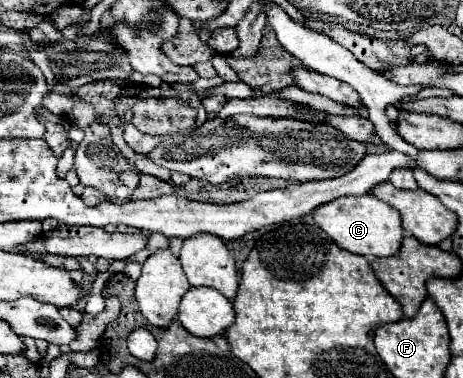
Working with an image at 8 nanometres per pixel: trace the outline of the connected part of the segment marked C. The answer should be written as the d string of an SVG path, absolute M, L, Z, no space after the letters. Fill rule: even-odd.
M372 195L334 199L314 211L316 225L342 249L364 257L390 257L402 247L404 229L398 211Z

